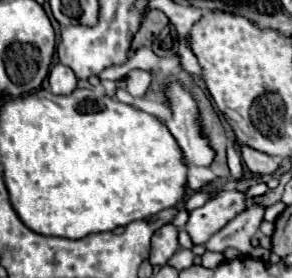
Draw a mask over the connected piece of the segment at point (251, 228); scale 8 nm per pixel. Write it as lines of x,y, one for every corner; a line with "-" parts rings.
251,202
225,228
215,232
207,240
205,248
209,252
223,252
225,248
237,248
243,256
249,254
253,258
268,261
270,256
269,250
260,246
251,246
251,236
259,230
261,220
263,220
263,206

